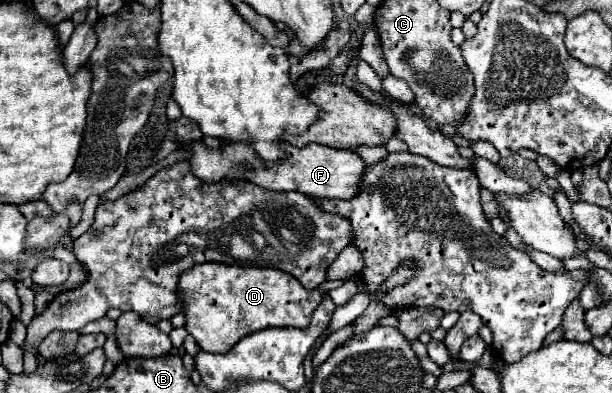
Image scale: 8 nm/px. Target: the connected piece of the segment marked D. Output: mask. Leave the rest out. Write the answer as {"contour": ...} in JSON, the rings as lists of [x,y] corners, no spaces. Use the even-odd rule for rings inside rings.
{"contour":[[[216,262],[198,264],[180,276],[186,330],[204,352],[230,352],[244,336],[266,328],[300,328],[310,324],[312,312],[324,294],[320,288],[306,290],[294,276],[276,268],[242,268]]]}

